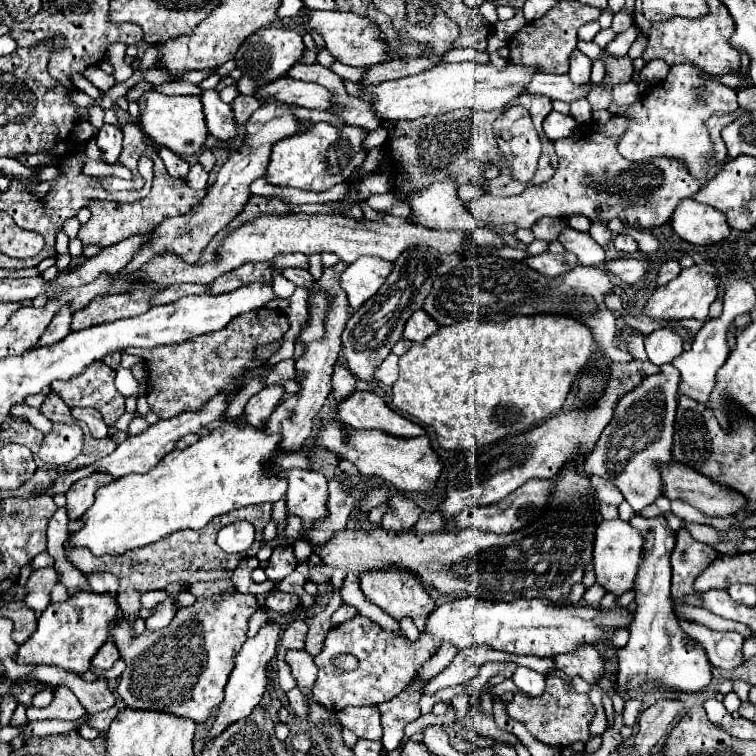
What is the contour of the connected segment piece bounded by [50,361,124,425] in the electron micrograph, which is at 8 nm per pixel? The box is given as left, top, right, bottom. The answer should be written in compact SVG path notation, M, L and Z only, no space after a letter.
M92 363L84 369L84 373L68 379L52 383L52 391L64 399L64 403L72 407L94 407L102 413L108 425L124 413L124 397L114 387L116 371L108 365Z

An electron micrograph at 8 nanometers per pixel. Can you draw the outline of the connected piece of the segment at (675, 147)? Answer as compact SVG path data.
M676 65L670 69L668 77L658 83L654 95L642 95L630 109L628 109L628 131L618 143L620 155L630 161L644 161L652 157L674 157L684 161L684 165L706 183L722 163L710 165L708 171L704 167L712 159L712 141L704 121L712 113L730 113L738 109L736 93L730 87L724 87L712 79L702 79L698 75L698 67L692 65Z

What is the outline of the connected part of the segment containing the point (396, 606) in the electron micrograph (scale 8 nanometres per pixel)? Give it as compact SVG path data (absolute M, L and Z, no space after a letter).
M386 569L386 571L366 571L364 575L360 575L360 587L362 593L376 603L386 615L394 617L396 621L408 617L414 621L414 625L418 627L418 631L422 633L426 629L426 619L428 615L434 611L436 603L434 599L422 589L422 585L418 583L418 579L412 573L404 573L404 571L396 571L396 569Z

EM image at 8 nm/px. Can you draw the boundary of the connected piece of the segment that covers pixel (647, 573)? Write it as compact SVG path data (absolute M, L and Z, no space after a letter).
M634 515L628 523L644 537L644 553L634 587L638 609L630 625L630 641L624 649L618 651L618 693L634 697L638 685L644 681L658 681L686 693L700 691L710 683L712 667L700 643L686 643L688 635L680 629L670 601L670 555L676 537L668 529L664 517L644 519L640 515Z

